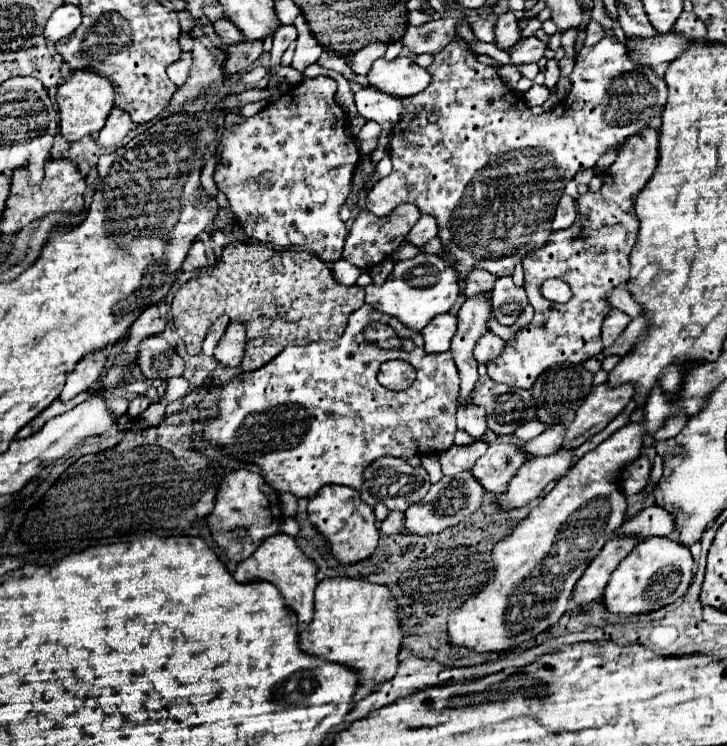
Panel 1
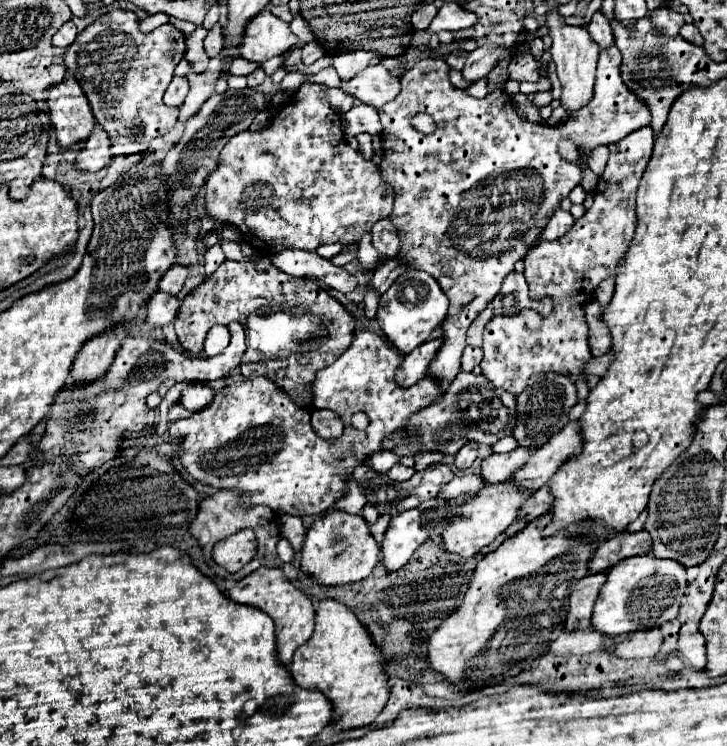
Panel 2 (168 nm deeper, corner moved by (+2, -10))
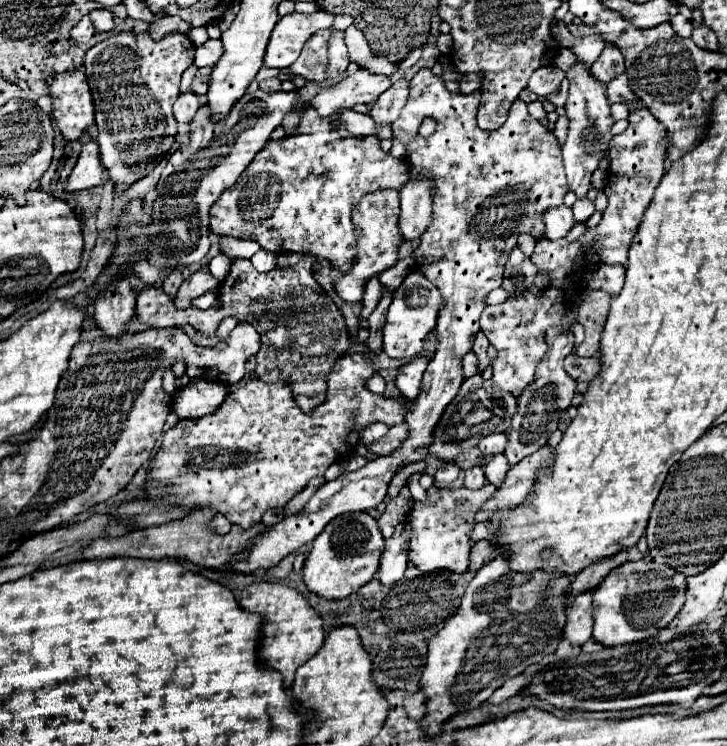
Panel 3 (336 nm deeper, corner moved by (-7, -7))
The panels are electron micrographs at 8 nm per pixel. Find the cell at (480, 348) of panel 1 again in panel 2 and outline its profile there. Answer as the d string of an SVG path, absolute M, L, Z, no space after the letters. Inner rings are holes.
M467 345L463 351L463 359L461 359L461 369L463 371L471 371L471 367L479 365L483 359L483 349L481 347L471 347Z

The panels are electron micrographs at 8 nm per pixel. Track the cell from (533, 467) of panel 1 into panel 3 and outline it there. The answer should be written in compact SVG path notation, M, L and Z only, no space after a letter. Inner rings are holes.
M486 484L480 490L468 490L468 488L438 488L432 486L428 490L426 502L414 502L412 512L408 516L410 524L410 562L422 572L422 574L434 574L434 572L466 572L468 568L468 556L470 556L470 540L468 534L474 528L474 514L482 508L482 504L496 492L496 486Z

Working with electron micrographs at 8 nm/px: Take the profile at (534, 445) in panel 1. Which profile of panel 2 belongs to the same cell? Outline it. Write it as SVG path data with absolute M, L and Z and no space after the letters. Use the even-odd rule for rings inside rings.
M513 449L509 453L493 453L483 461L481 477L487 483L501 483L509 479L525 463L525 459L527 457L523 449Z

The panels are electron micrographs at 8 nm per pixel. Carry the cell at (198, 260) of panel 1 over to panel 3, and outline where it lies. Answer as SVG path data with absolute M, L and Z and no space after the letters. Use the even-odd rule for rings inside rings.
M172 270L172 272L164 278L164 282L162 282L162 290L164 290L168 296L176 296L182 280L184 280L182 272L180 272L180 270Z

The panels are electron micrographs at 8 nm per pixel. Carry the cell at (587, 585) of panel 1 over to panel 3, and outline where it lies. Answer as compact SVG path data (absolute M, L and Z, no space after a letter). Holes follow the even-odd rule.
M592 592L576 596L574 604L568 608L568 620L564 626L564 638L572 646L582 646L592 636Z

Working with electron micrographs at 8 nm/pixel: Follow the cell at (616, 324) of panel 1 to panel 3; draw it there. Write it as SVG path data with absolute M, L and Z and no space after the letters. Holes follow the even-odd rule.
M584 290L582 302L578 306L578 322L584 326L586 338L578 346L578 356L596 356L600 348L600 334L604 330L610 312L610 294L604 290Z

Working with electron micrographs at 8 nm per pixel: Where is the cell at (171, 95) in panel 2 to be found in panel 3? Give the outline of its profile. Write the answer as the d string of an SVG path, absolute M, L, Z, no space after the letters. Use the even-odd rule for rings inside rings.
M186 92L186 94L180 94L176 104L174 104L174 118L184 124L184 122L192 122L196 110L204 104L204 98L192 94L192 92Z

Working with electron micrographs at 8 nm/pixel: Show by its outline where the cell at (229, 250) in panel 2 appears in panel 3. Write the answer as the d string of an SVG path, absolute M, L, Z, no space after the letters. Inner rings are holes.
M258 250L252 258L250 258L252 266L258 270L258 272L270 272L272 268L276 268L276 254L272 252L266 252L266 250Z

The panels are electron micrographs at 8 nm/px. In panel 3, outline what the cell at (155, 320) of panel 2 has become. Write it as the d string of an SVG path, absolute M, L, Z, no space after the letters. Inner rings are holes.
M196 270L190 278L184 280L178 296L174 298L174 304L178 308L188 308L188 306L192 306L190 302L194 298L198 298L198 296L202 296L206 292L218 292L218 288L220 288L220 280L216 280L206 270Z

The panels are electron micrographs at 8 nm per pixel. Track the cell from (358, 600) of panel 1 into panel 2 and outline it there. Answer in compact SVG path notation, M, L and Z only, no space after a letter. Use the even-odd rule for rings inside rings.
M337 599L319 601L315 615L315 633L295 651L289 667L291 677L305 689L321 689L333 703L333 721L341 729L369 725L389 701L387 671L381 647L375 645L367 627L357 619L351 607Z

